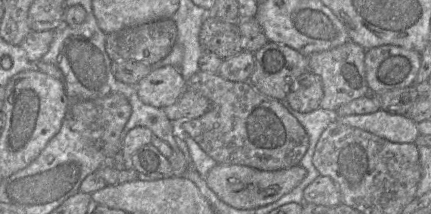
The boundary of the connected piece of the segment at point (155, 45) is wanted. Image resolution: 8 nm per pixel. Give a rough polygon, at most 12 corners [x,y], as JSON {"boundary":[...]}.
{"boundary":[[160,19],[106,34],[112,61],[155,64],[177,27]]}

